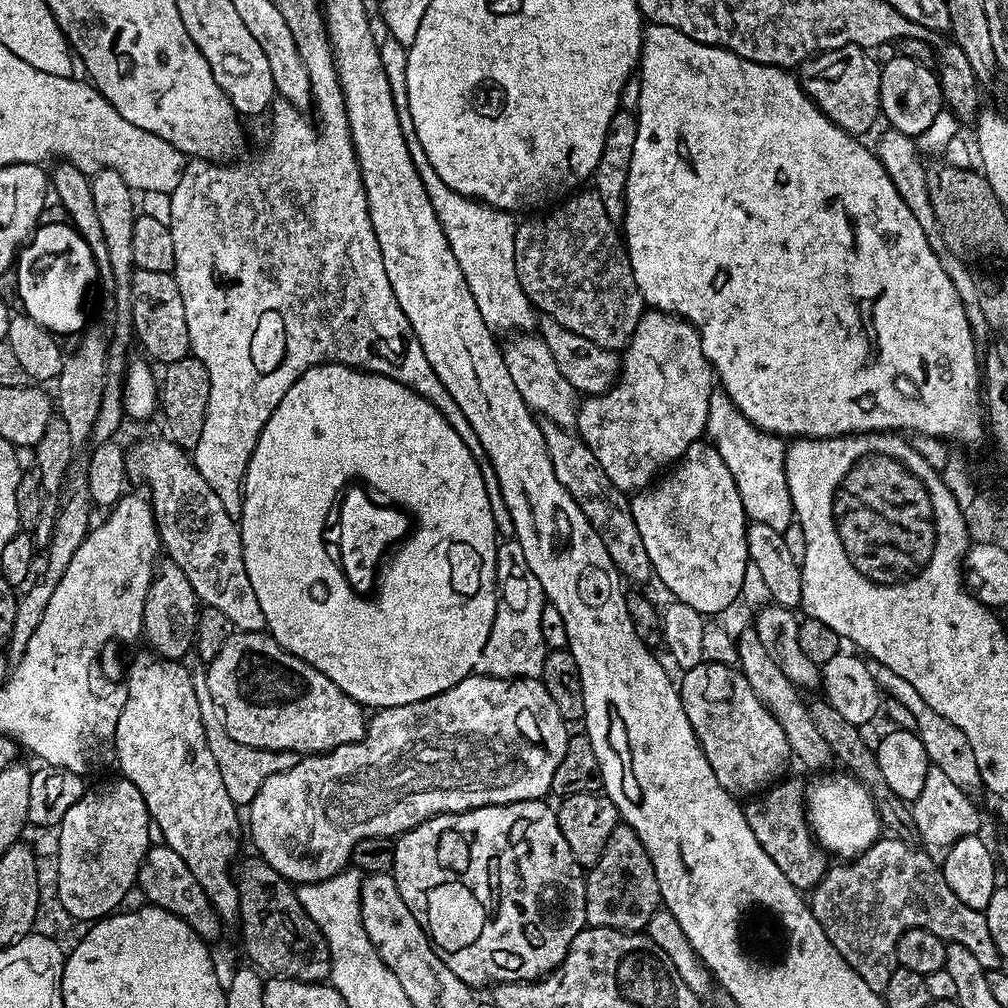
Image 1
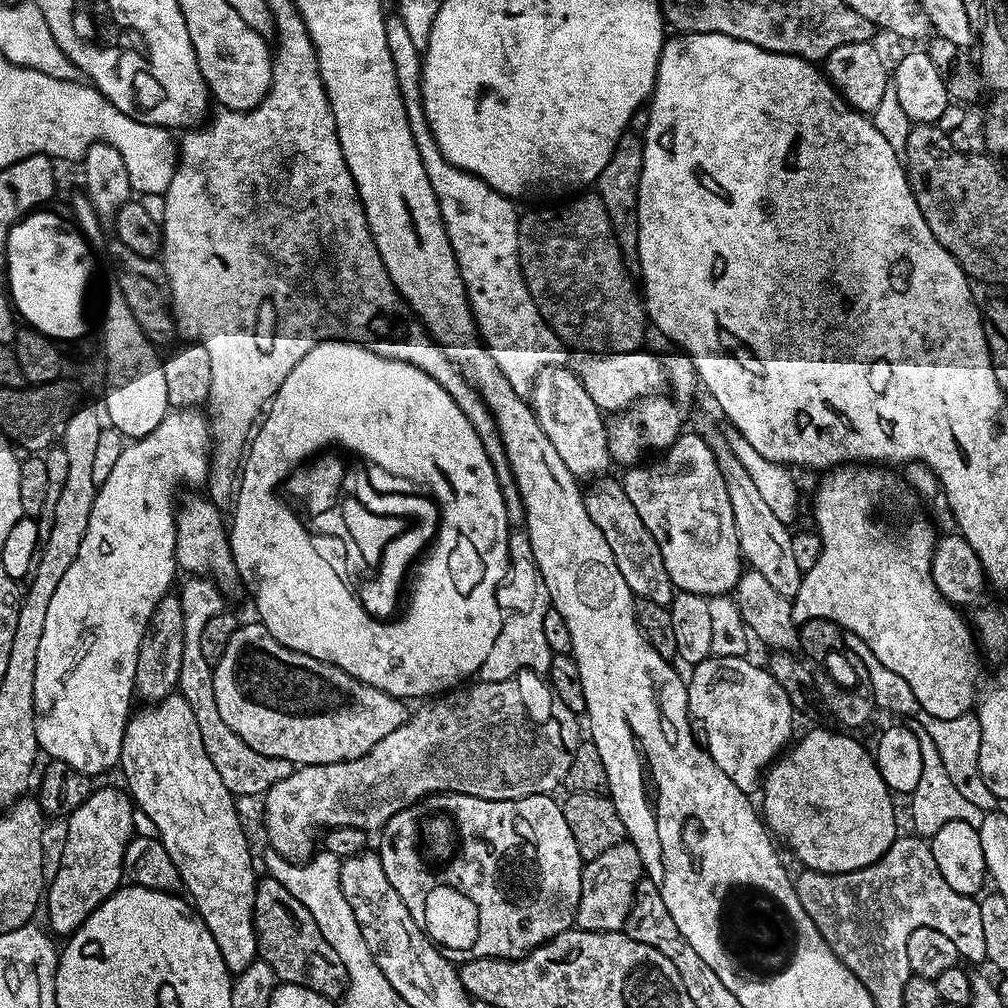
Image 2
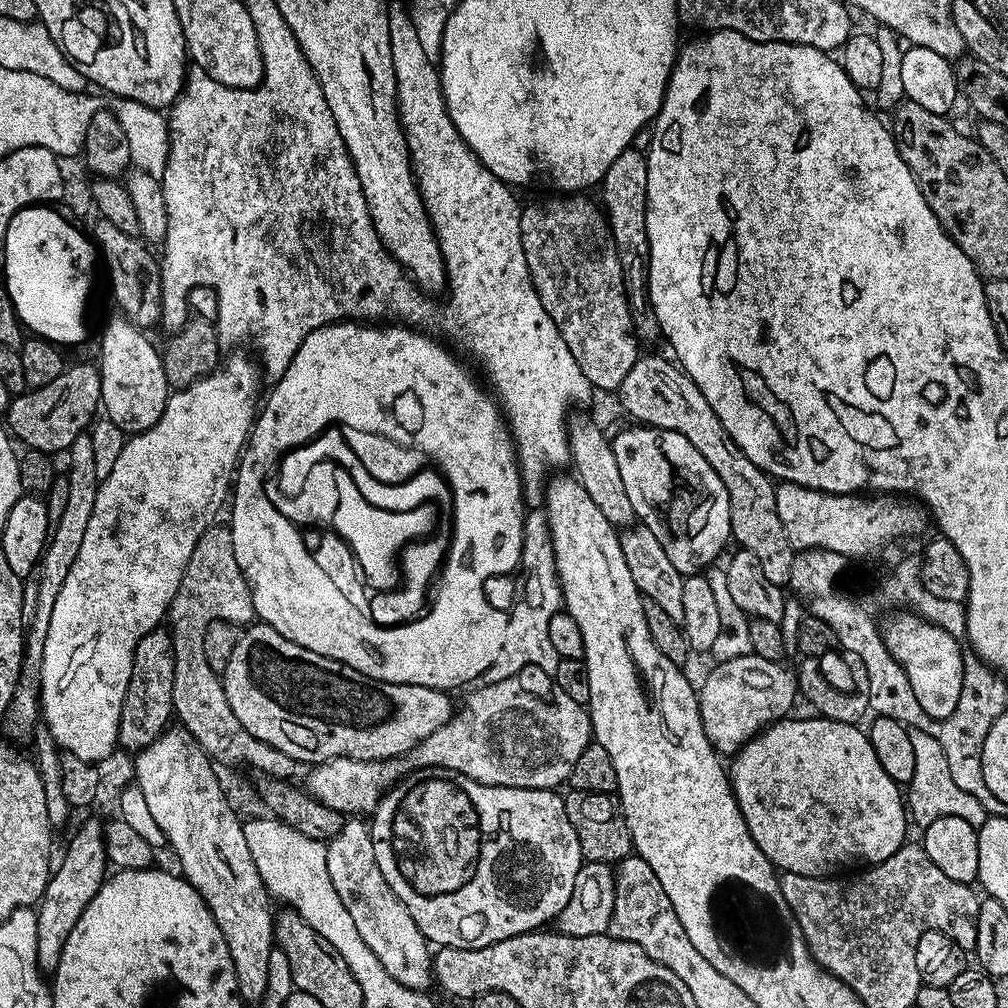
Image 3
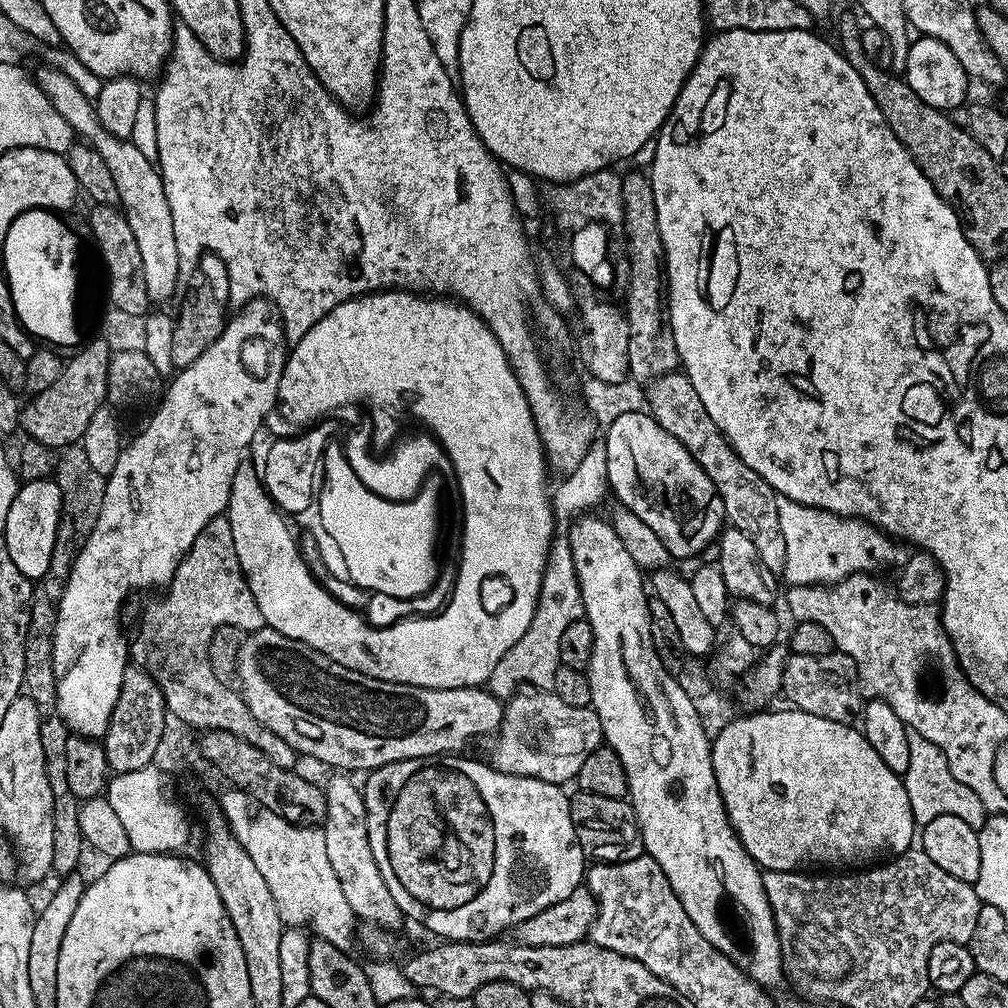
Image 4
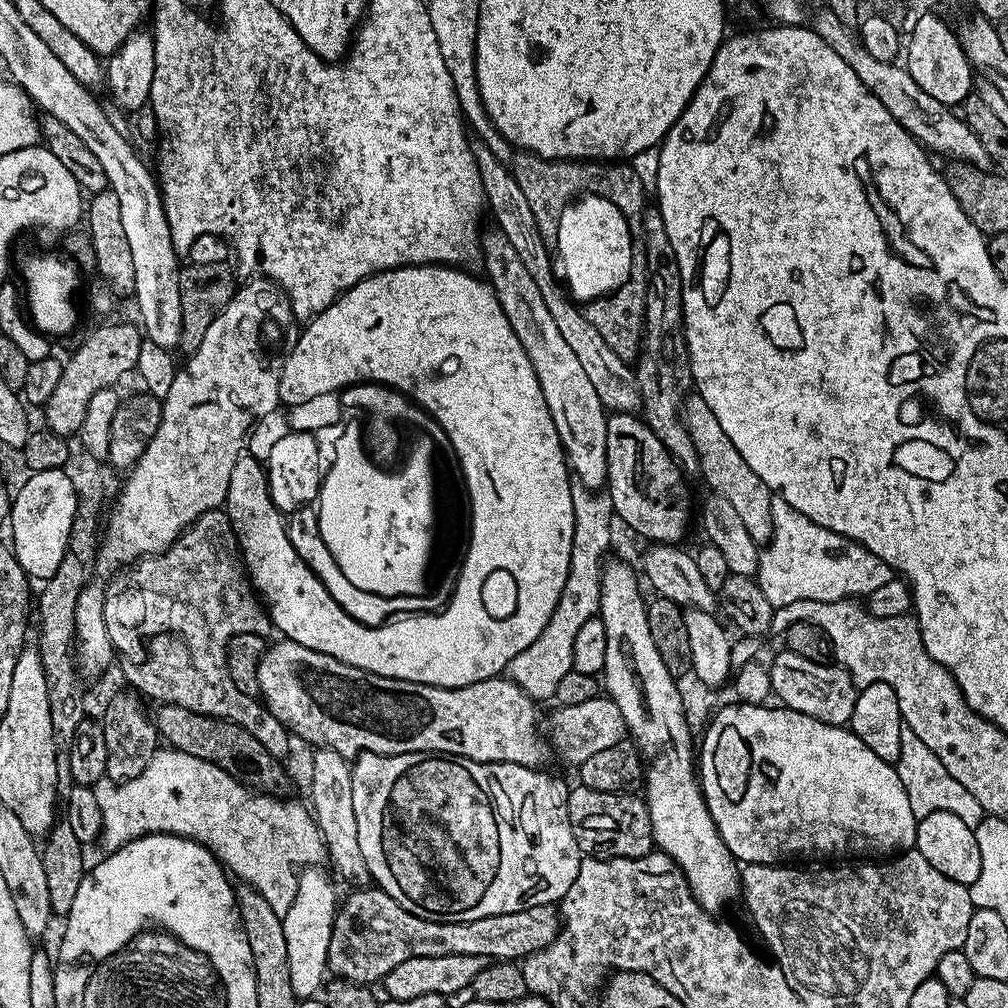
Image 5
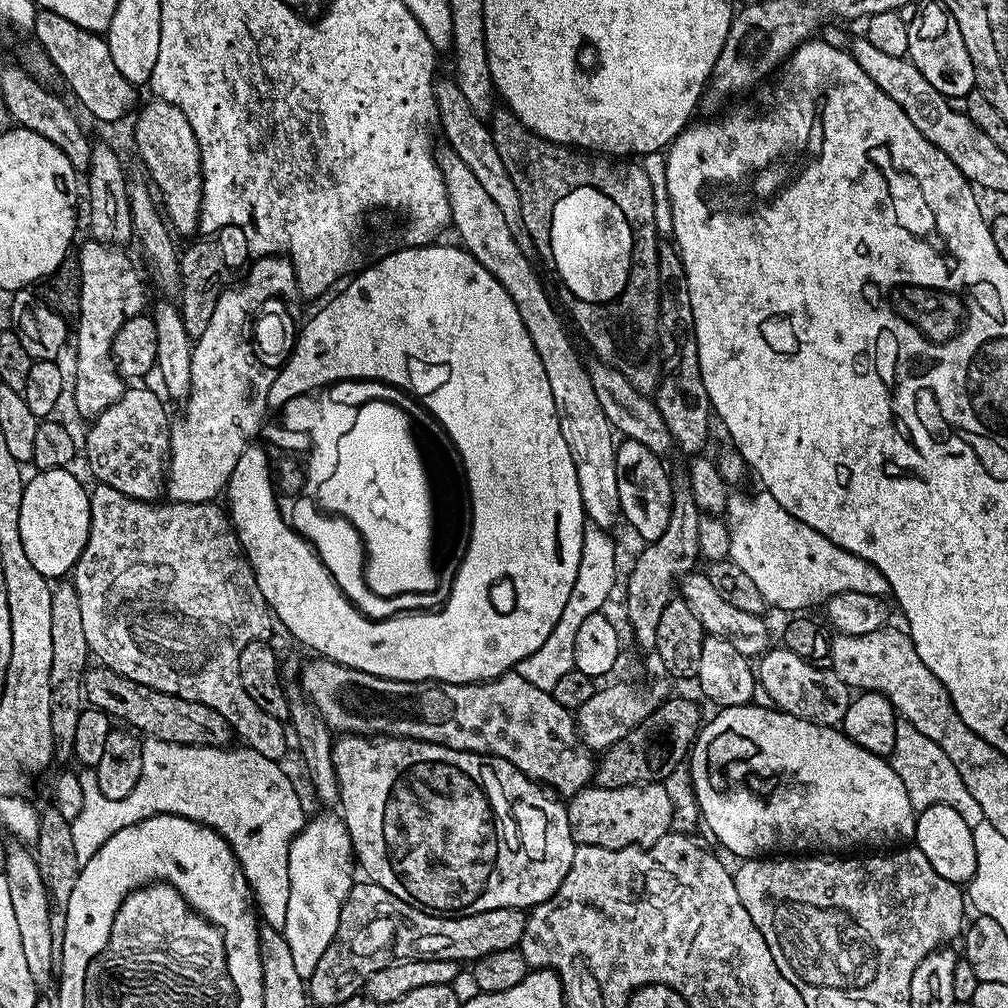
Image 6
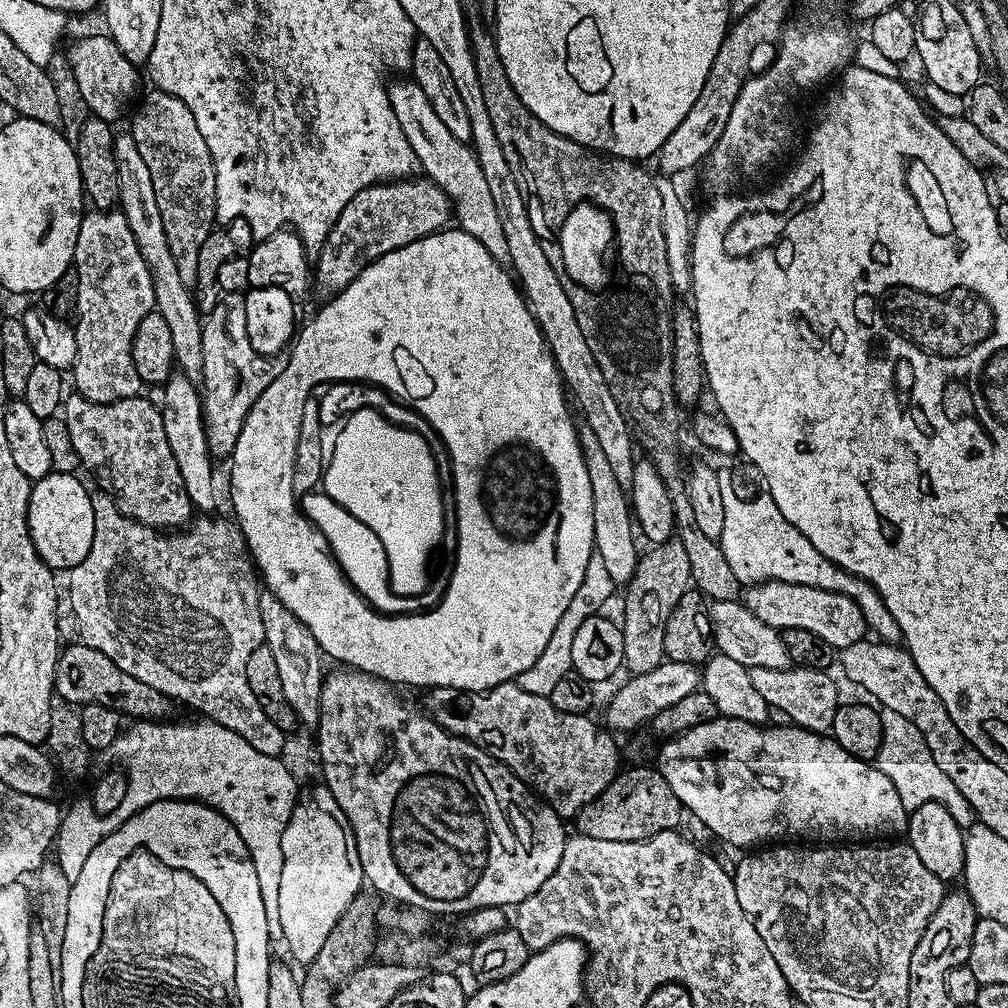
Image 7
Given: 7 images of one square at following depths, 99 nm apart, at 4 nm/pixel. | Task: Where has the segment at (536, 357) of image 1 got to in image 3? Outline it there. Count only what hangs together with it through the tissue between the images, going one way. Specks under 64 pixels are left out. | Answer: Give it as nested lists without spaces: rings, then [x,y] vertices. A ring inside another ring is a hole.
[[[573,415],[568,425],[568,445],[572,451],[570,463],[573,464],[574,475],[581,486],[590,494],[594,506],[606,514],[610,523],[623,530],[637,523],[634,506],[630,506],[630,497],[626,495],[626,485],[622,483],[622,474],[618,470],[618,462],[614,458],[609,437],[604,437],[605,429],[595,424],[587,415]]]

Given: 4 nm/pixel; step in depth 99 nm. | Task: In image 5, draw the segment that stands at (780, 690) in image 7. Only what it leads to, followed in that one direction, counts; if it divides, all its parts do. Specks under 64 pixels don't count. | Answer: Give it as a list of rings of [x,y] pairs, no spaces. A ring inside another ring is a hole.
[[[787,650],[780,653],[770,663],[772,690],[783,707],[818,718],[827,724],[847,725],[854,714],[857,686],[847,670],[829,662],[819,664],[810,662],[810,658],[798,658],[798,654]]]

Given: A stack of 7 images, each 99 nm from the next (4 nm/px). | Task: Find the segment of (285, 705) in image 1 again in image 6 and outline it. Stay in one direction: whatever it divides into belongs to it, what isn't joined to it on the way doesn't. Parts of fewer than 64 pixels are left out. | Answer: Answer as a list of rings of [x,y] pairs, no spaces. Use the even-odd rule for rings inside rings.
[[[312,658],[300,672],[300,684],[304,687],[303,695],[308,703],[320,711],[336,734],[425,740],[431,744],[445,744],[454,750],[497,756],[522,770],[522,774],[537,784],[564,798],[577,796],[594,780],[594,756],[580,738],[575,715],[569,709],[558,706],[550,692],[530,686],[530,682],[514,670],[505,672],[497,680],[478,684],[441,684],[427,680],[378,678],[374,674],[336,664],[333,660]]]

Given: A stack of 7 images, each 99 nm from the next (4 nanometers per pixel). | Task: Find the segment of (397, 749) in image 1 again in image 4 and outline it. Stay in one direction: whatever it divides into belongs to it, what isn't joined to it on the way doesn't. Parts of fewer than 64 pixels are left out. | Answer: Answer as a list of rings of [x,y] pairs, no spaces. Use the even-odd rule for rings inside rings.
[[[528,686],[504,704],[504,717],[501,718],[498,729],[499,736],[500,741],[493,746],[490,757],[493,768],[506,774],[529,776],[542,782],[564,786],[567,785],[567,780],[568,783],[575,781],[578,770],[582,770],[582,762],[586,762],[586,758],[594,749],[601,747],[604,731],[598,714],[591,706],[586,708],[570,706],[562,702],[562,698],[557,696],[555,691],[537,690]]]

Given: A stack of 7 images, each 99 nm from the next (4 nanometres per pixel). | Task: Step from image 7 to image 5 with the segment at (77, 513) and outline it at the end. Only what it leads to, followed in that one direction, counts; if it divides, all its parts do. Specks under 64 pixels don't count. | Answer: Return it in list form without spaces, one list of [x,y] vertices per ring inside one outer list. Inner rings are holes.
[[[64,468],[34,472],[24,481],[10,500],[10,547],[24,573],[33,581],[43,582],[52,577],[54,570],[62,566],[62,558],[69,555],[68,539],[76,512],[76,494]]]

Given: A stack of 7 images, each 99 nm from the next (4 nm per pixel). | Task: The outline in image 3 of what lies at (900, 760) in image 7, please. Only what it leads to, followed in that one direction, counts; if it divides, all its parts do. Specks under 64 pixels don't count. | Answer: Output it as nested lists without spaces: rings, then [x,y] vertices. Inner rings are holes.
[[[914,727],[908,728],[910,734],[910,746],[914,746],[914,778],[906,788],[906,808],[910,813],[913,825],[926,826],[938,818],[953,816],[954,818],[966,818],[970,826],[976,829],[984,824],[986,813],[982,802],[974,798],[974,794],[966,794],[958,782],[950,774],[950,762],[946,762],[946,750],[930,734]]]

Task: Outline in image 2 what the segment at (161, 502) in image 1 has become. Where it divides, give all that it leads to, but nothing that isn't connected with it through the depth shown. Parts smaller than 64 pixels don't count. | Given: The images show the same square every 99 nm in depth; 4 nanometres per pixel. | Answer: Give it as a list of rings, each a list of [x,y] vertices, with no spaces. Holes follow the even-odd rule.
[[[207,495],[188,496],[176,504],[176,562],[188,574],[214,580],[225,594],[241,591],[242,581],[232,557],[232,541],[221,509]]]

